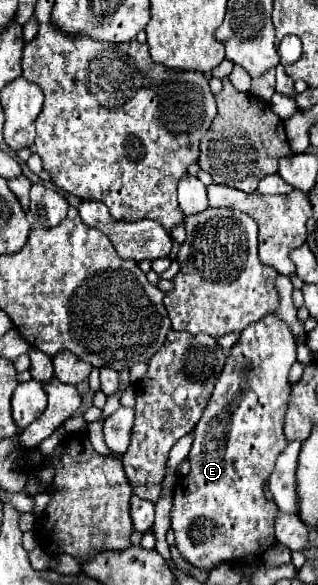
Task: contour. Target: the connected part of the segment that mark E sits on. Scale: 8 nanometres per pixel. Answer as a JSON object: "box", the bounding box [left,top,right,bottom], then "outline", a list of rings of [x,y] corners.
{"box":[172,314,296,568],"outline":[[[274,314],[264,316],[264,320],[258,320],[256,324],[250,324],[248,328],[244,328],[244,332],[240,334],[240,340],[232,346],[230,356],[226,360],[226,366],[214,386],[212,398],[204,410],[204,416],[200,418],[200,422],[196,424],[196,438],[192,444],[192,450],[188,454],[188,460],[192,464],[188,476],[180,478],[178,484],[174,486],[174,506],[172,506],[172,530],[176,534],[176,548],[180,550],[180,554],[194,566],[198,568],[210,568],[216,562],[236,562],[242,558],[260,558],[274,542],[274,516],[276,516],[276,504],[268,502],[264,496],[264,482],[266,478],[272,474],[272,468],[276,464],[276,456],[286,448],[288,440],[284,436],[284,418],[286,418],[286,410],[288,410],[288,396],[290,396],[290,384],[288,384],[288,372],[292,368],[292,364],[296,362],[296,340],[294,334],[290,330],[290,326],[282,320],[278,320]]]}

